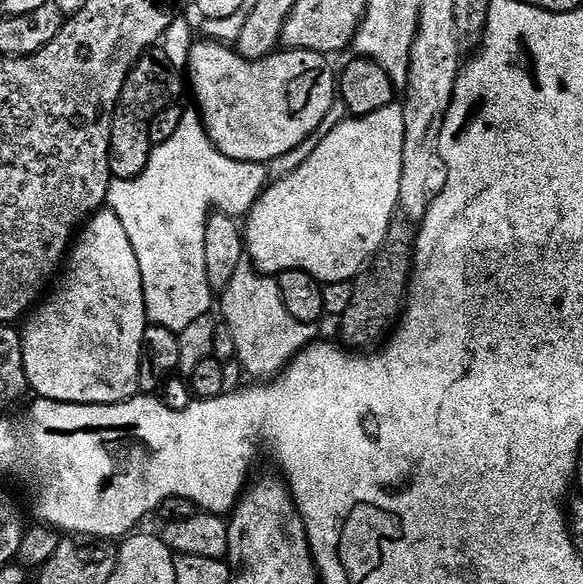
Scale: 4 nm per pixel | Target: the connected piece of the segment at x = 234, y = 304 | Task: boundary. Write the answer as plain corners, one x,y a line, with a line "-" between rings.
247,260
239,264
233,277
231,277
231,283
227,286
227,290
220,295
219,304
220,300
222,314
220,317
231,330
233,341
235,341
236,361
242,365
243,371
248,377
253,376
252,379
272,379
286,367
297,353
318,337
316,336
318,330
316,325
296,322
295,318
288,313
279,296
279,286
276,279
257,271

